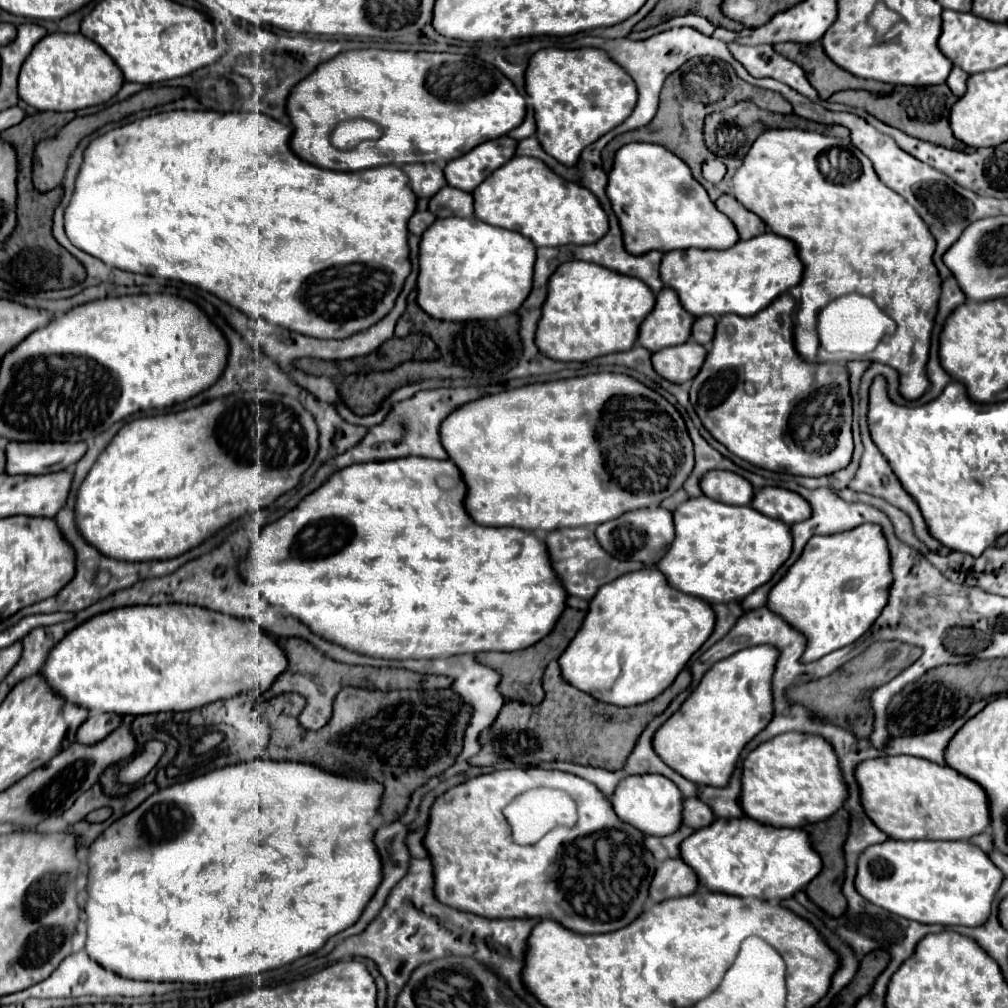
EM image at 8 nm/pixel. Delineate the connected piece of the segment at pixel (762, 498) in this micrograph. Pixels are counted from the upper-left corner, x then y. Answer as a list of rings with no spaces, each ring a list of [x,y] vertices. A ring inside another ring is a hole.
[[[764,487],[754,495],[752,507],[772,519],[780,519],[788,525],[806,521],[812,515],[812,507],[810,503],[788,489],[780,489],[780,487]]]

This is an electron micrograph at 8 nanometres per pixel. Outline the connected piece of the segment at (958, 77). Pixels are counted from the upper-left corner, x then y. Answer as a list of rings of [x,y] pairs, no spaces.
[[[958,67],[952,69],[952,73],[950,73],[950,77],[948,77],[946,83],[948,83],[950,91],[952,91],[956,97],[962,97],[962,95],[966,93],[966,79],[968,79],[968,75],[962,73],[962,69],[958,69]]]

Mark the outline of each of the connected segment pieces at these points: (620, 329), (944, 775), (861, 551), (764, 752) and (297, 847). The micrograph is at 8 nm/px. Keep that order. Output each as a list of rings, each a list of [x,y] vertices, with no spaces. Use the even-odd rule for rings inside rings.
[[[586,261],[560,265],[548,283],[548,297],[536,331],[538,349],[556,361],[590,361],[608,353],[628,351],[642,321],[654,309],[656,297],[636,277],[622,277],[612,269]]]
[[[898,755],[868,759],[856,767],[856,781],[862,789],[862,805],[868,817],[890,839],[970,839],[990,825],[990,801],[986,791],[972,779],[958,775],[948,765],[934,765],[920,757]]]
[[[866,523],[836,535],[814,535],[806,543],[800,559],[788,569],[784,579],[778,581],[770,591],[768,607],[778,615],[782,615],[800,633],[804,633],[806,651],[802,655],[802,661],[810,663],[840,647],[852,645],[858,637],[862,637],[872,627],[872,623],[888,603],[892,579],[894,577],[890,571],[890,553],[888,553],[888,541],[884,537],[884,531],[880,525]]]
[[[782,733],[756,747],[744,761],[744,815],[772,827],[804,827],[834,815],[848,799],[838,755],[830,741],[812,733]]]
[[[254,759],[250,763],[238,763],[238,765],[230,765],[230,767],[224,767],[224,769],[216,769],[216,771],[210,771],[202,777],[196,777],[196,779],[190,779],[190,781],[184,781],[184,783],[176,783],[172,787],[166,787],[166,789],[160,789],[156,791],[154,795],[150,795],[140,807],[136,807],[134,811],[130,811],[128,815],[124,815],[122,819],[118,819],[116,823],[112,823],[90,847],[90,857],[88,857],[88,867],[90,867],[90,875],[88,875],[88,901],[86,901],[86,915],[88,915],[88,927],[86,927],[86,935],[88,935],[88,945],[86,945],[86,951],[88,955],[98,961],[102,967],[122,975],[122,977],[128,977],[128,979],[138,979],[138,981],[180,981],[180,983],[212,983],[212,981],[226,981],[226,979],[234,979],[234,977],[244,977],[244,975],[258,975],[262,971],[268,971],[268,969],[276,969],[276,967],[282,967],[286,963],[292,963],[300,957],[306,957],[314,951],[318,951],[330,937],[334,937],[336,933],[352,927],[364,907],[368,905],[368,901],[372,899],[372,895],[376,893],[378,885],[382,883],[382,859],[380,859],[380,853],[378,853],[378,847],[374,843],[374,835],[376,835],[376,829],[370,827],[370,821],[374,819],[374,815],[378,813],[378,807],[380,807],[380,801],[382,801],[382,787],[378,785],[378,781],[358,781],[356,777],[334,777],[334,773],[326,773],[324,769],[318,769],[316,765],[306,765],[306,763],[300,763],[300,761],[268,761],[268,759]]]

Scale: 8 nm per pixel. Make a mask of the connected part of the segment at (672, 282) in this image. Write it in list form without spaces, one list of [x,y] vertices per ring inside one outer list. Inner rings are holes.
[[[766,231],[748,241],[738,241],[724,251],[684,249],[664,255],[660,277],[666,287],[672,287],[684,309],[696,317],[700,315],[726,315],[736,313],[742,317],[754,315],[770,305],[778,295],[796,287],[802,281],[804,265],[798,257],[796,245],[772,231]]]

